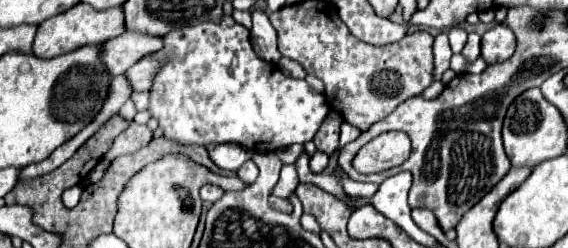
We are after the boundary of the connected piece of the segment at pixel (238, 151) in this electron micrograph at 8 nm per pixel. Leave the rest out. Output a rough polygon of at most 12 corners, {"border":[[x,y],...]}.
{"border":[[232,143],[212,145],[208,153],[220,169],[238,171],[252,157]]}

